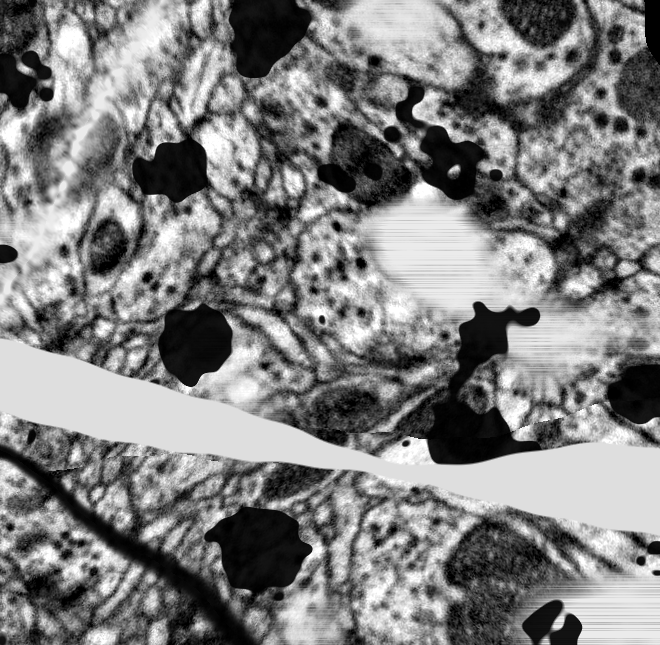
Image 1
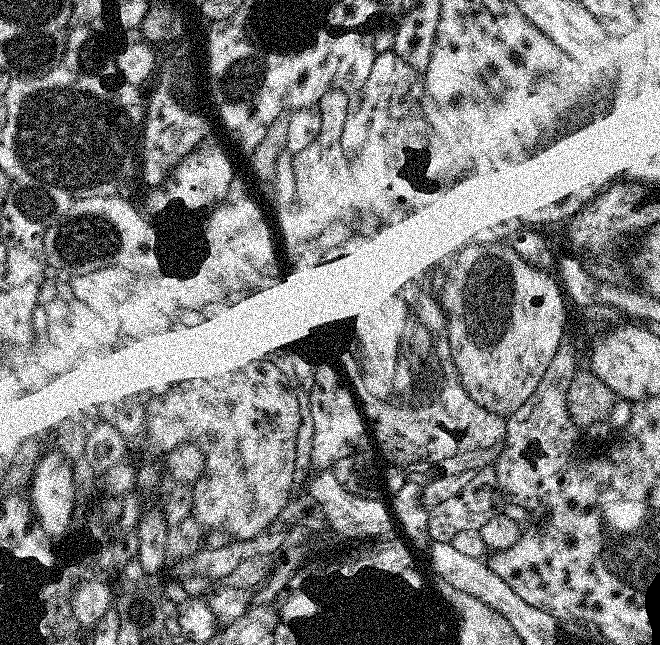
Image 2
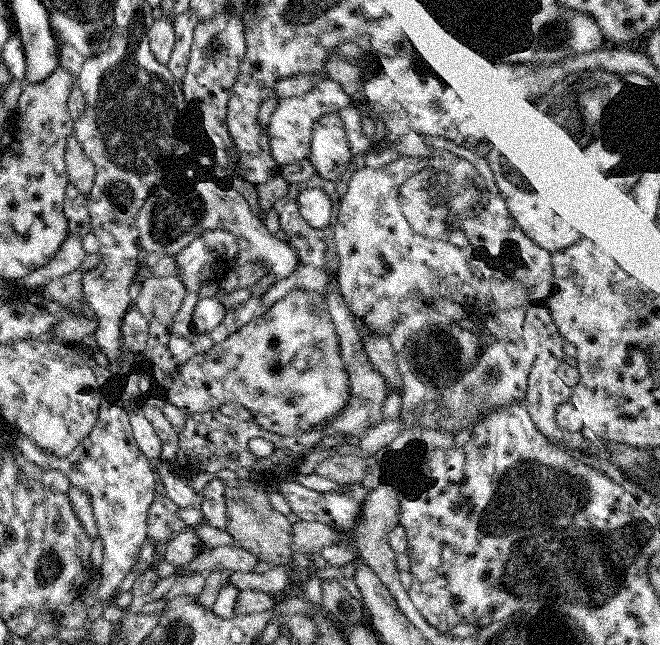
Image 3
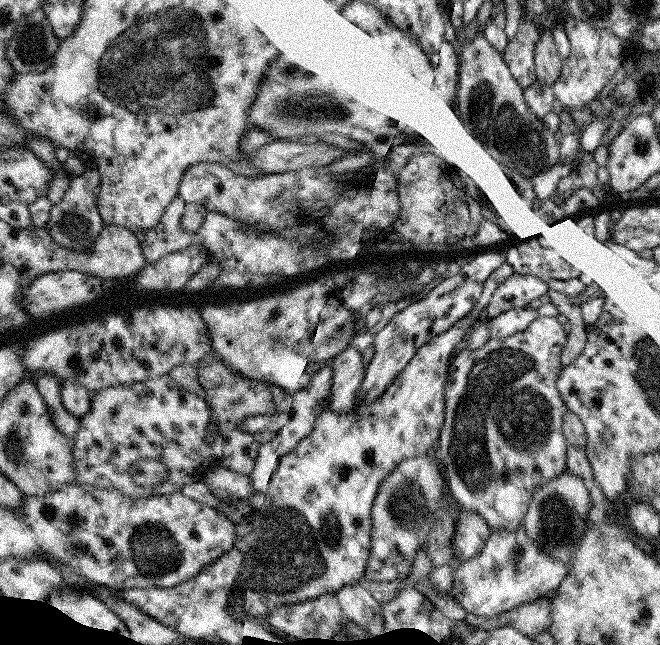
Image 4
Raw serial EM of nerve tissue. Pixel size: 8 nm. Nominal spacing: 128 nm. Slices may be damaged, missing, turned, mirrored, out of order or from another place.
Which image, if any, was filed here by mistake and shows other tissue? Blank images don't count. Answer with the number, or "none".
none

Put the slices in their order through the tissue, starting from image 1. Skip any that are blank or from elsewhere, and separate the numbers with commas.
1, 3, 2, 4

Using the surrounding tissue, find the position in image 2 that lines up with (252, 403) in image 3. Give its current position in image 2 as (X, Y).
(216, 458)

